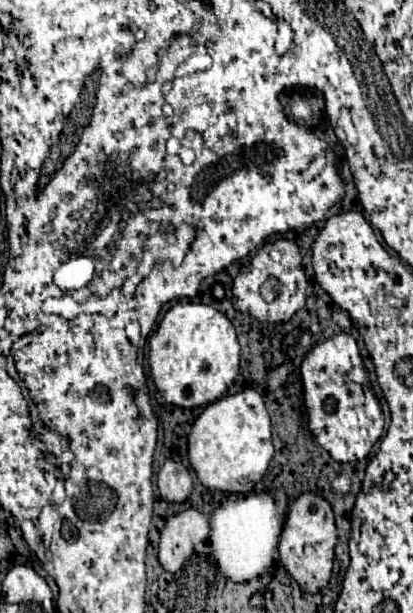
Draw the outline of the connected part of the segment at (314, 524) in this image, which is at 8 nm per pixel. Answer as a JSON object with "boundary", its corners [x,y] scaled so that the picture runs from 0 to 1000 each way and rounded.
{"boundary":[[[722,808],[692,834],[673,902],[692,935],[726,954],[736,967],[775,967],[804,941],[809,925],[809,892],[814,892],[814,856],[809,837],[789,814]]]}

